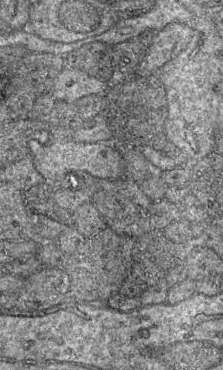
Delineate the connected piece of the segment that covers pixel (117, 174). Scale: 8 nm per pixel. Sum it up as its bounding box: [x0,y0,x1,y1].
[28,122,125,184]

